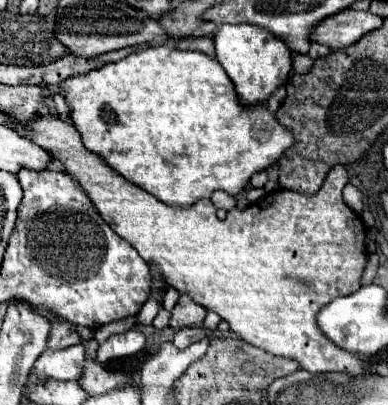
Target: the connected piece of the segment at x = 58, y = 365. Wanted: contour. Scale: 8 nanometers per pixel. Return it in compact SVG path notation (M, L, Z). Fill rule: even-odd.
M72 345L62 351L44 351L38 361L34 363L32 377L38 379L78 379L82 377L82 365L84 365L84 347Z

